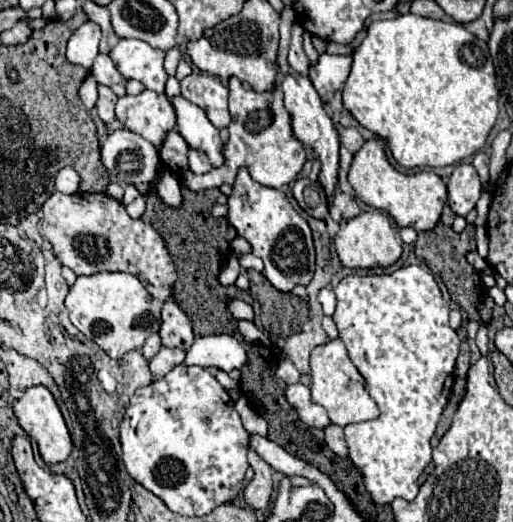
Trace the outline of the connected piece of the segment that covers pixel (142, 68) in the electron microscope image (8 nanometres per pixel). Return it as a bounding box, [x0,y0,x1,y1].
[110,40,168,92]

